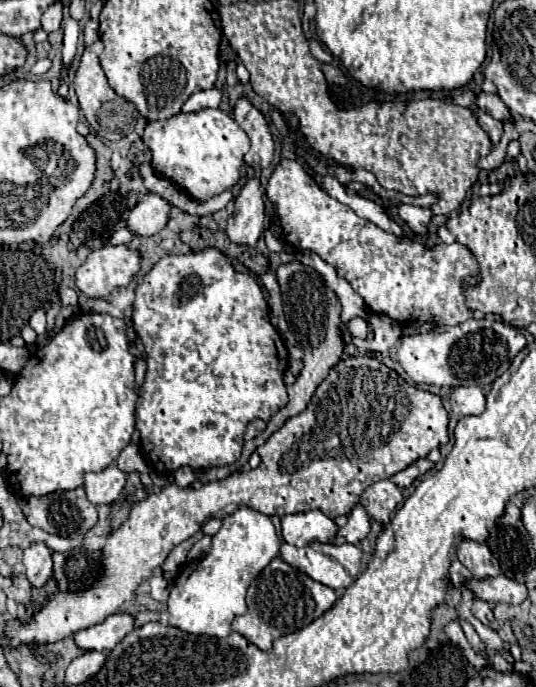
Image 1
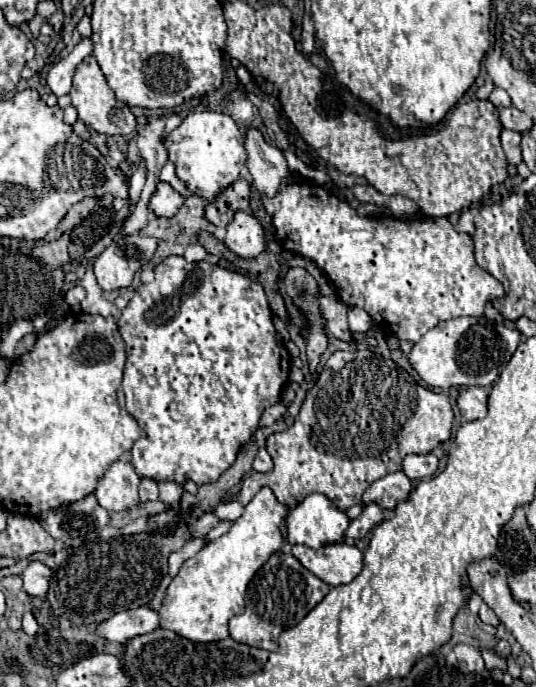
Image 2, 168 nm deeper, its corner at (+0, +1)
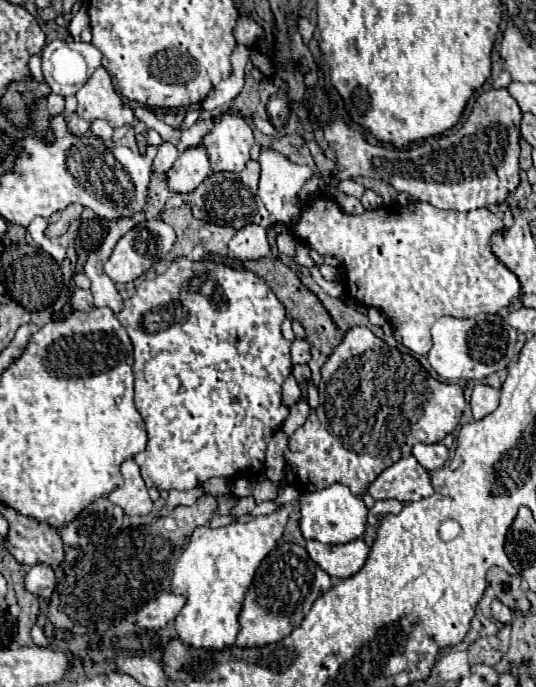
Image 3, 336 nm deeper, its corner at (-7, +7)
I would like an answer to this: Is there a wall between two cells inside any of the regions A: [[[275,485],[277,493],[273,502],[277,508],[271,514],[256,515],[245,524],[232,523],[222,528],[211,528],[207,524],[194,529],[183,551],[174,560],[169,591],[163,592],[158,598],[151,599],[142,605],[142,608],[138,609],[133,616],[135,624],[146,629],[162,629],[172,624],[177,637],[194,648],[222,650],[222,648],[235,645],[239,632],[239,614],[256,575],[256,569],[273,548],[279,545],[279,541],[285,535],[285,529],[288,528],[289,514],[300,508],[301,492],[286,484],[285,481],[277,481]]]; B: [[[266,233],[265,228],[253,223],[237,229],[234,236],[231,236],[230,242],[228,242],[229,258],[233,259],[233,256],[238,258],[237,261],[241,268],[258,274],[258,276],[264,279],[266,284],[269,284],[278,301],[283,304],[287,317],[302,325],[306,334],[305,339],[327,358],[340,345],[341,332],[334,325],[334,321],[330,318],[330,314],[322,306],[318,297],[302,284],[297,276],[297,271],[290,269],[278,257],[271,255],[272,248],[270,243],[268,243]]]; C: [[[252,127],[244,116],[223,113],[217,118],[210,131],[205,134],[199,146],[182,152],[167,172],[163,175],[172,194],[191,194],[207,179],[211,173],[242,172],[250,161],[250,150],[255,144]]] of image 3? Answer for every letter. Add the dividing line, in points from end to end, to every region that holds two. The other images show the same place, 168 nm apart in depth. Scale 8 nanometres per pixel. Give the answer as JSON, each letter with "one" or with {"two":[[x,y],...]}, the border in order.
{"A":{"two":[[168,591],[182,595],[185,598],[185,602],[172,623]]},"B":{"two":[[270,255],[257,259],[245,259],[239,262]]},"C":{"two":[[200,145],[205,149],[211,172]]}}

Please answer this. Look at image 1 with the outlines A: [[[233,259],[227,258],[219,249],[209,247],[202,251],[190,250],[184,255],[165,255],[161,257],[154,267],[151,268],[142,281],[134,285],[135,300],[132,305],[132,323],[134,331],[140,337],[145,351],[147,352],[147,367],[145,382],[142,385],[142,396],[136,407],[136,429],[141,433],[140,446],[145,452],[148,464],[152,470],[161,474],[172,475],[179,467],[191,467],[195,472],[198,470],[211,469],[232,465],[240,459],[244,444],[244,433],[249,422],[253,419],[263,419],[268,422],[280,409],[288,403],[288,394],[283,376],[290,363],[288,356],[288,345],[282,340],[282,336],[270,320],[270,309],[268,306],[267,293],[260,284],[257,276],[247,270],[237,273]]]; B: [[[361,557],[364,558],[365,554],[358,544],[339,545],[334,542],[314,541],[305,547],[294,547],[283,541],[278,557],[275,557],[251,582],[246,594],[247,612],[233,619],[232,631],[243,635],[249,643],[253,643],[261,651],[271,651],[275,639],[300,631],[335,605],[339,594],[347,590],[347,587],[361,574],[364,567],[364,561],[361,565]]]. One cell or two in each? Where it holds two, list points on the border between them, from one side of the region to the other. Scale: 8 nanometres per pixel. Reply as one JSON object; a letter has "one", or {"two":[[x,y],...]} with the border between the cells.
{"A":"one","B":{"two":[[278,556],[314,580],[330,586],[339,593]]}}

